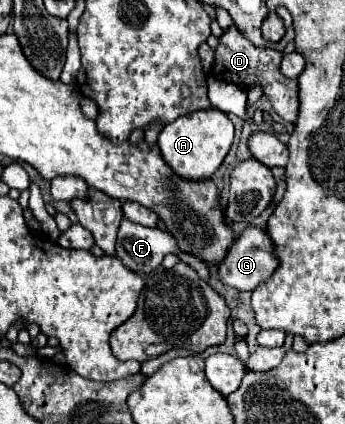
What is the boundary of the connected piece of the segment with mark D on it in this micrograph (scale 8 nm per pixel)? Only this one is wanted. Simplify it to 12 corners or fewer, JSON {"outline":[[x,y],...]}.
{"outline":[[236,26],[214,50],[212,76],[260,86],[282,120],[298,116],[298,82],[284,52],[256,48]]}

